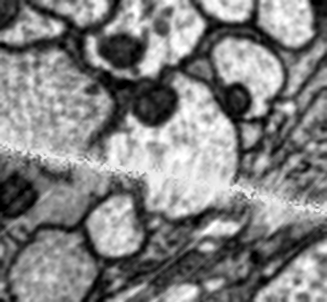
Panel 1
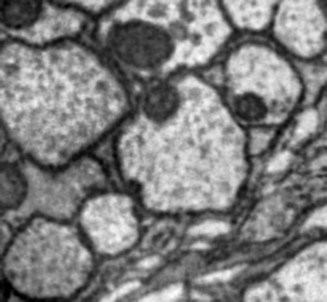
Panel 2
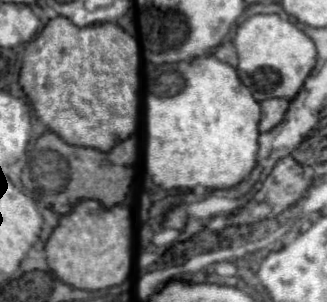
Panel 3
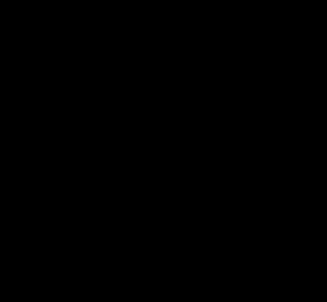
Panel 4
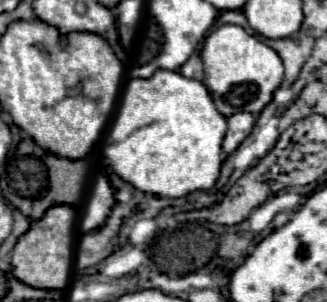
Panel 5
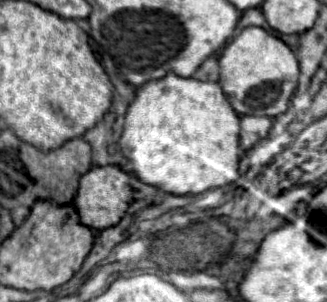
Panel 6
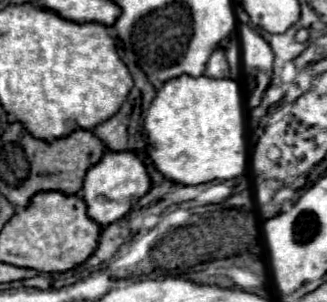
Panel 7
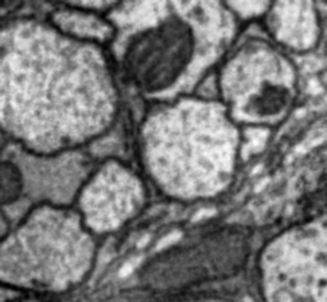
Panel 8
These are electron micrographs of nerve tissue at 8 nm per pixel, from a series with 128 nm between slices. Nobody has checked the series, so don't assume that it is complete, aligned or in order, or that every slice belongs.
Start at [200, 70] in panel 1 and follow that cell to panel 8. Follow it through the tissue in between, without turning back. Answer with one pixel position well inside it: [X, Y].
[208, 89]

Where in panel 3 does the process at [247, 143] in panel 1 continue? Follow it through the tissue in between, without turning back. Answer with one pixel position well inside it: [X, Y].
[273, 110]

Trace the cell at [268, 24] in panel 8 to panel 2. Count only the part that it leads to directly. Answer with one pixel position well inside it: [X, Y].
[301, 27]

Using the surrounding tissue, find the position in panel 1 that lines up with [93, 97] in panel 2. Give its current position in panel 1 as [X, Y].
[77, 101]

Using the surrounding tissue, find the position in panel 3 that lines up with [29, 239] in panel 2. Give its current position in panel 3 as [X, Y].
[78, 230]

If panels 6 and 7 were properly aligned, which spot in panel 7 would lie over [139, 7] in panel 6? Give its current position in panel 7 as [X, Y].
[163, 4]

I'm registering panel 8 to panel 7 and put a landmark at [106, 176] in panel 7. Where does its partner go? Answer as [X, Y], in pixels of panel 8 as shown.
[103, 194]

